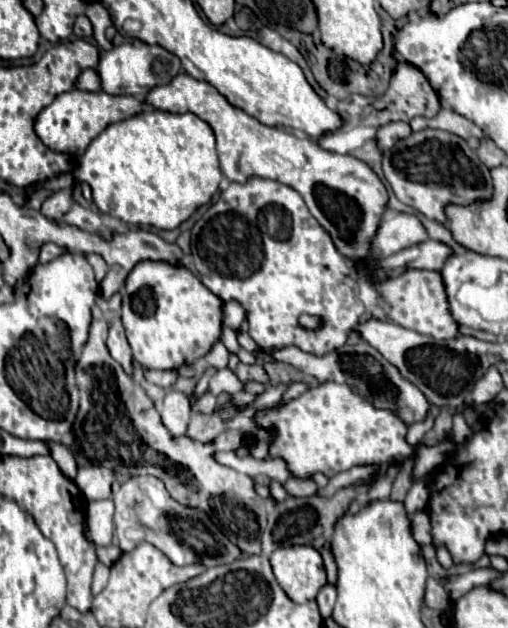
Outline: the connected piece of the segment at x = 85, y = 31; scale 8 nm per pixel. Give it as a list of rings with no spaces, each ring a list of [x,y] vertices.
[[[78,15],[76,17],[76,23],[74,23],[74,33],[78,35],[78,37],[92,37],[92,23],[90,23],[90,19],[86,17],[86,15]]]

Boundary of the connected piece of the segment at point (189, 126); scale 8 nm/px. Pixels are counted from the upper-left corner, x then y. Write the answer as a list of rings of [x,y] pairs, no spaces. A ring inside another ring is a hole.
[[[146,109],[130,119],[108,125],[78,159],[74,177],[92,187],[94,203],[102,213],[143,228],[173,230],[214,197],[222,181],[222,171],[216,153],[216,137],[206,121],[194,113],[176,115],[160,109]]]

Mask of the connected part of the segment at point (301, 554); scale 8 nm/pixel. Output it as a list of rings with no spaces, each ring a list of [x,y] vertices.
[[[308,545],[276,549],[270,555],[270,565],[278,585],[294,603],[316,599],[318,589],[326,585],[322,555]]]

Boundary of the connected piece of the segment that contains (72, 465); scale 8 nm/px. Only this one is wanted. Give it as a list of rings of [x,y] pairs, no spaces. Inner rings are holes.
[[[44,441],[44,443],[48,445],[50,455],[54,457],[54,461],[56,461],[58,467],[62,469],[62,473],[66,473],[66,477],[70,477],[70,479],[76,479],[78,467],[76,467],[76,461],[74,461],[74,455],[70,453],[70,449],[64,447],[64,445],[58,443],[58,441]]]

